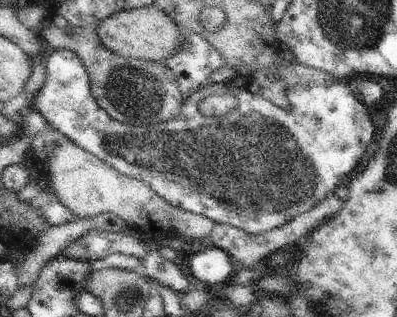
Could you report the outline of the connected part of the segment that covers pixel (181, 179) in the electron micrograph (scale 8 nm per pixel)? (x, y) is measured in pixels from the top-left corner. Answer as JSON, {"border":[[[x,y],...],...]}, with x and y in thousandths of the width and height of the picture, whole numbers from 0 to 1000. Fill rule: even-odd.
{"border":[[[139,155],[128,161],[118,186],[113,265],[86,319],[86,341],[88,353],[98,353],[108,363],[106,375],[116,379],[134,410],[144,407],[154,423],[176,435],[204,467],[222,473],[244,498],[259,502],[267,514],[275,514],[305,549],[365,571],[378,584],[380,596],[441,656],[529,688],[544,703],[562,703],[597,716],[599,722],[612,722],[632,744],[660,741],[673,729],[685,729],[708,713],[718,713],[743,685],[793,656],[806,637],[814,637],[831,609],[841,609],[854,584],[877,571],[874,549],[889,543],[894,524],[904,517],[904,505],[919,492],[924,461],[929,461],[929,448],[940,442],[940,423],[945,423],[935,372],[929,369],[932,360],[927,341],[904,315],[892,274],[877,259],[849,256],[844,265],[826,274],[811,274],[801,265],[743,268],[725,274],[718,303],[728,325],[728,344],[720,344],[690,331],[678,312],[670,312],[655,293],[655,274],[650,271],[647,256],[642,256],[637,243],[617,240],[612,233],[572,262],[526,265],[521,274],[474,297],[466,309],[466,322],[458,328],[456,347],[423,382],[393,394],[322,394],[320,388],[302,388],[287,372],[280,372],[239,322],[227,281],[227,246],[217,208],[209,202],[209,192],[186,170],[186,164],[179,164],[174,155]],[[557,297],[582,297],[592,303],[592,309],[597,309],[597,334],[587,347],[572,353],[572,360],[557,366],[514,363],[504,350],[506,322],[524,303]]]}

